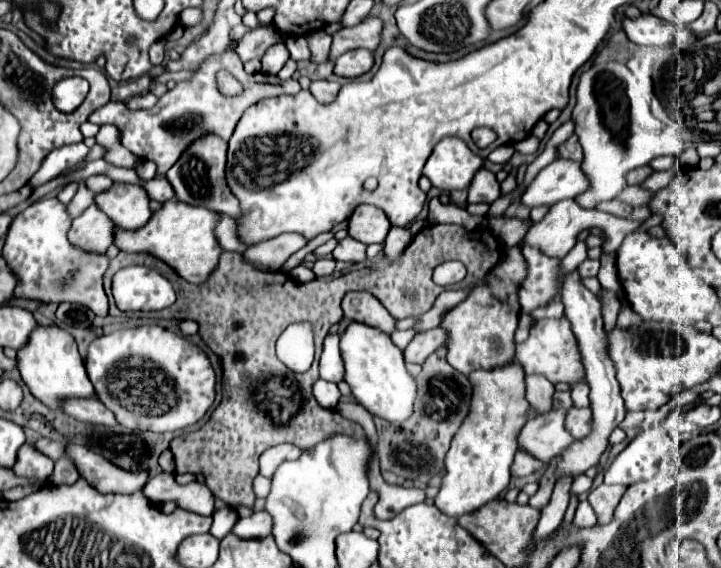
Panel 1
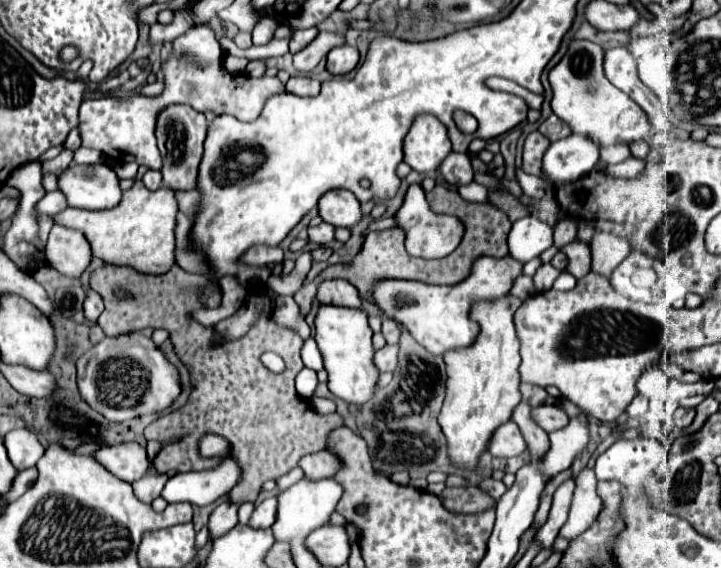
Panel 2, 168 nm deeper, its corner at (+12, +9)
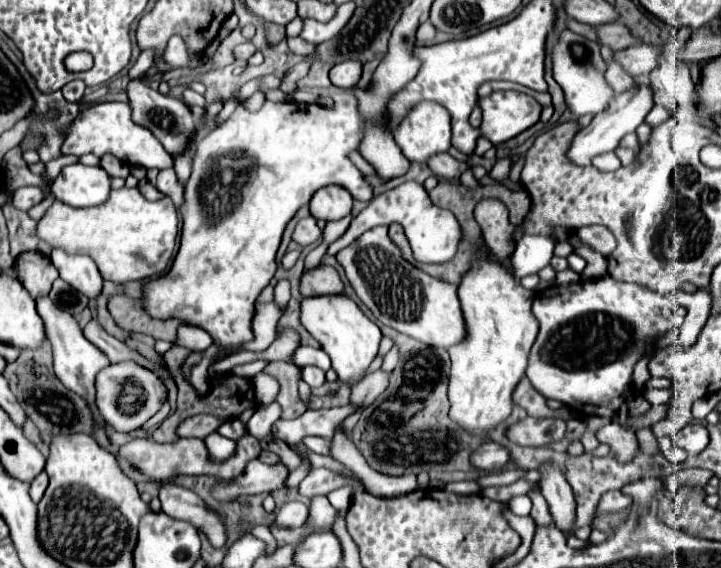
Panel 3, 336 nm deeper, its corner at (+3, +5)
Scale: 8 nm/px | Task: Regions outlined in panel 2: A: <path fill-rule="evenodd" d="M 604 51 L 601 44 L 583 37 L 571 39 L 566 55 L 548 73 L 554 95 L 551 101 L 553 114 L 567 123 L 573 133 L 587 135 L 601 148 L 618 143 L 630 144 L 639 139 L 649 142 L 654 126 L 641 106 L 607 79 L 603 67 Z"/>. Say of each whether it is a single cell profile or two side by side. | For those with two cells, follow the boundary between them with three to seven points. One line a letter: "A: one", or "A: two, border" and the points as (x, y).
A: one

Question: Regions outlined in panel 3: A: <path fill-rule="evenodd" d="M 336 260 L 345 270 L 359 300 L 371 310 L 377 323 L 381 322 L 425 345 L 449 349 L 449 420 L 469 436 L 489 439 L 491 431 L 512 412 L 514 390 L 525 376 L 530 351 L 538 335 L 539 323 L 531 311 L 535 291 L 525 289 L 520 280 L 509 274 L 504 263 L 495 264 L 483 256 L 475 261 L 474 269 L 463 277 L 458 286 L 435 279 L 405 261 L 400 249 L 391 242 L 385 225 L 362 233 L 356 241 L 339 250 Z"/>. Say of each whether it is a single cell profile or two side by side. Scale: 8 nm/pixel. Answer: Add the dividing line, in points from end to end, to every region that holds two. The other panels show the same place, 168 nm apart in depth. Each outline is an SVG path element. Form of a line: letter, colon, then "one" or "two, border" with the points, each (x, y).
A: two, border (458, 286), (457, 296), (466, 325), (466, 334), (460, 342), (448, 348)

